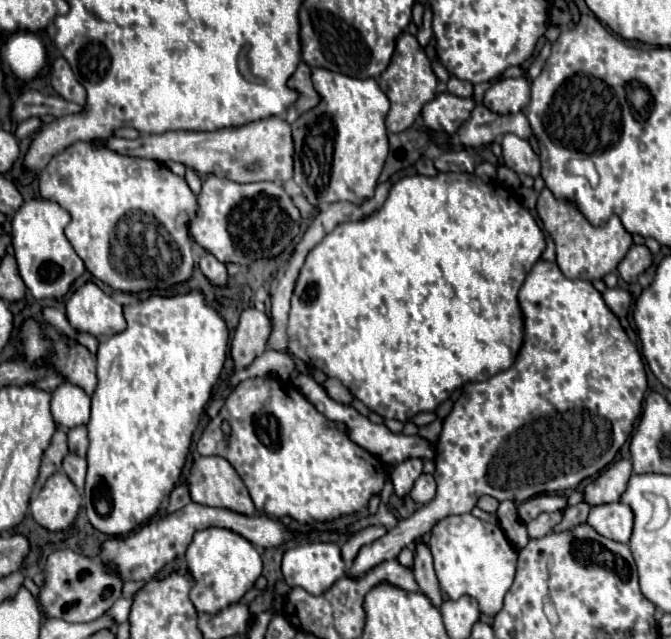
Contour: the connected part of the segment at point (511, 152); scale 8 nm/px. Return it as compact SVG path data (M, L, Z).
M504 135L502 157L504 157L504 163L518 175L530 175L530 177L540 175L540 159L532 151L526 139L520 139L516 135Z

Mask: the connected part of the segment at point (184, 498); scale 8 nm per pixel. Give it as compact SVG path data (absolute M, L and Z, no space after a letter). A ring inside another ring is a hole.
M182 483L180 487L176 487L170 495L170 503L168 503L168 513L174 513L178 509L182 509L186 503L190 503L190 495L188 495L188 487L186 483Z

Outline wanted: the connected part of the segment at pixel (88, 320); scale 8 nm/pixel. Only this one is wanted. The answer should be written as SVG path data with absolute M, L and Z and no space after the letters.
M90 281L76 289L66 301L66 317L76 331L90 333L98 339L126 329L122 305Z

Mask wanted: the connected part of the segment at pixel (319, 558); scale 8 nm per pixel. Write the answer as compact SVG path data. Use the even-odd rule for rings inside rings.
M300 543L282 557L282 575L290 589L302 587L310 595L322 595L344 575L344 559L336 543Z

